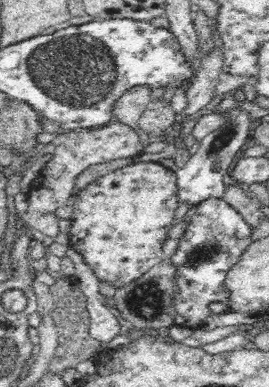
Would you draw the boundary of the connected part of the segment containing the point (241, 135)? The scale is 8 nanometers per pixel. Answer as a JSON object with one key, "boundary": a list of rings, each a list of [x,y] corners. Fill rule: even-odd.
{"boundary":[[[232,106],[223,114],[224,124],[200,141],[200,148],[196,154],[190,156],[184,168],[180,168],[175,173],[177,175],[178,204],[186,204],[191,210],[207,198],[223,198],[228,186],[224,183],[224,177],[228,173],[234,156],[246,144],[252,121],[250,114],[240,106]]]}

